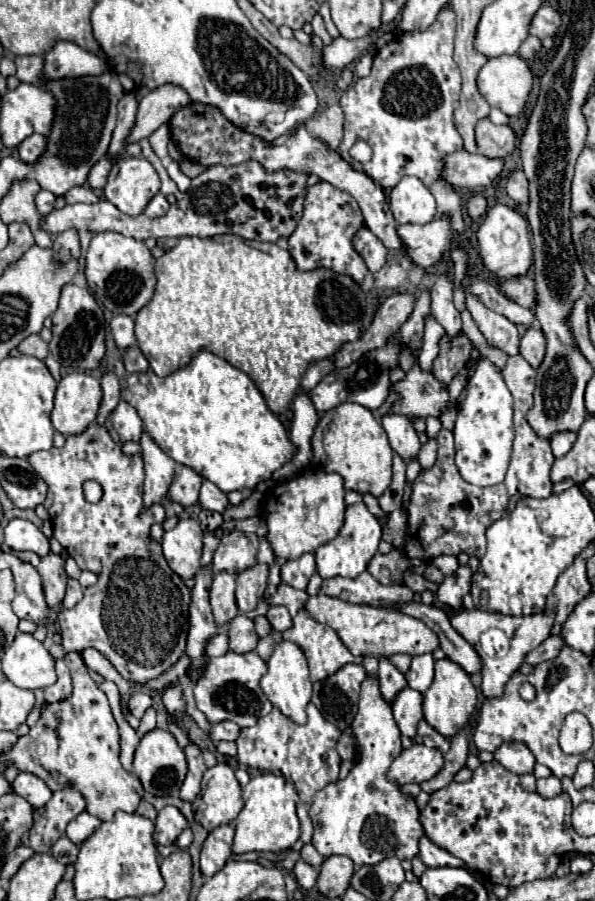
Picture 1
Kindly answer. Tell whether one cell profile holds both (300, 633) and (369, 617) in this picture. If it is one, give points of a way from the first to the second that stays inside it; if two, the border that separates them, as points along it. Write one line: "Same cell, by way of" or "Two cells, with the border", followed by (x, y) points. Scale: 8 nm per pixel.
Two cells, with the border (304, 609), (315, 622), (326, 624), (335, 630), (339, 638), (341, 638), (341, 642), (345, 644), (353, 656), (362, 657)

